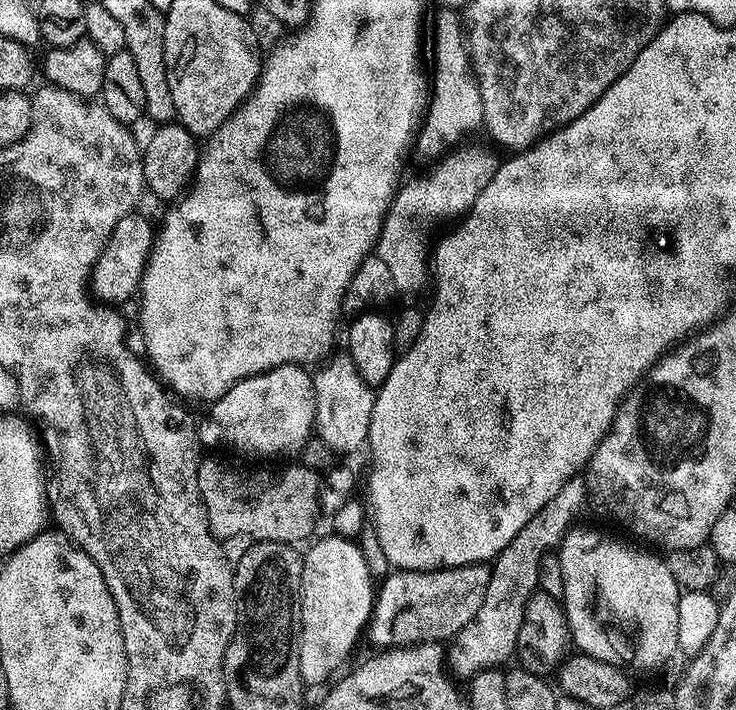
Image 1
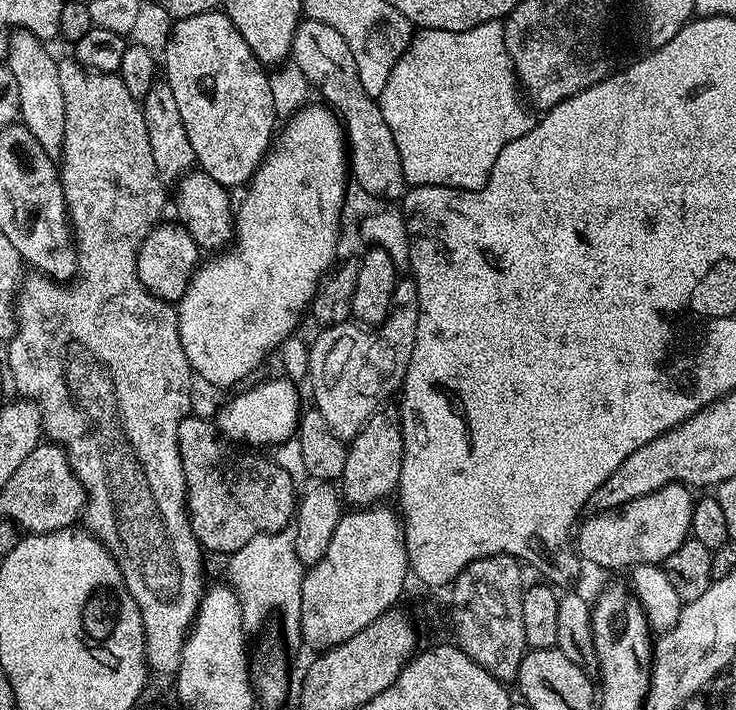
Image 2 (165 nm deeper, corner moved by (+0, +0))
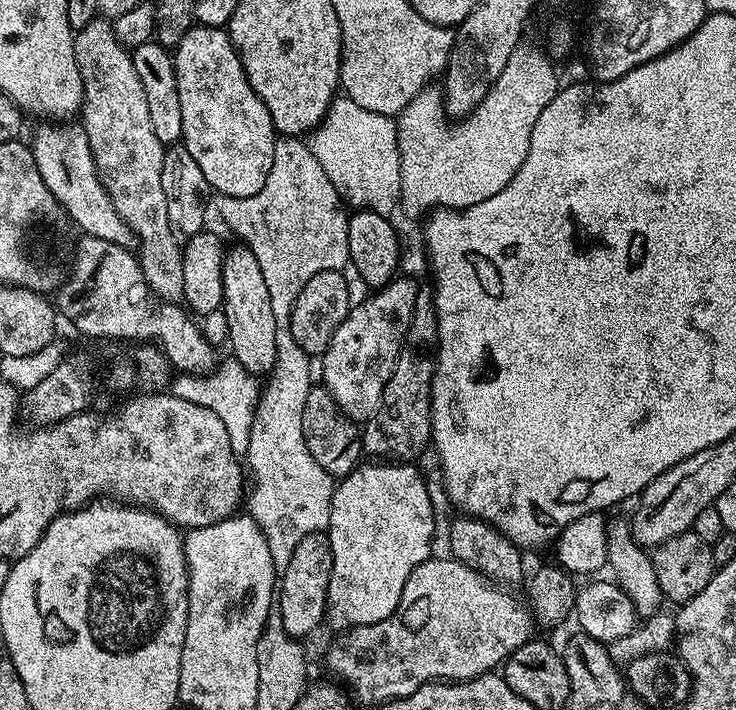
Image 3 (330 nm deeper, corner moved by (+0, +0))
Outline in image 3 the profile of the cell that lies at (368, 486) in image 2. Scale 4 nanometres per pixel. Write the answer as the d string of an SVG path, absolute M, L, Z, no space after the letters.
M431 291L416 293L416 309L410 318L410 326L406 330L404 344L394 366L394 374L390 374L390 382L382 390L382 402L362 428L362 448L369 457L379 458L384 462L416 462L424 451L429 451L432 442L432 379L436 373L436 347L438 346L438 318L436 317L436 301Z

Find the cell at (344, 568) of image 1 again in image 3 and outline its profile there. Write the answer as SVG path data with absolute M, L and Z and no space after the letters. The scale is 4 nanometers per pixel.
M412 462L361 463L335 485L330 506L330 522L326 535L332 551L330 586L326 594L324 614L327 627L335 630L357 628L363 624L382 622L398 606L406 578L432 552L432 535L436 532L436 508L428 493L428 484Z

